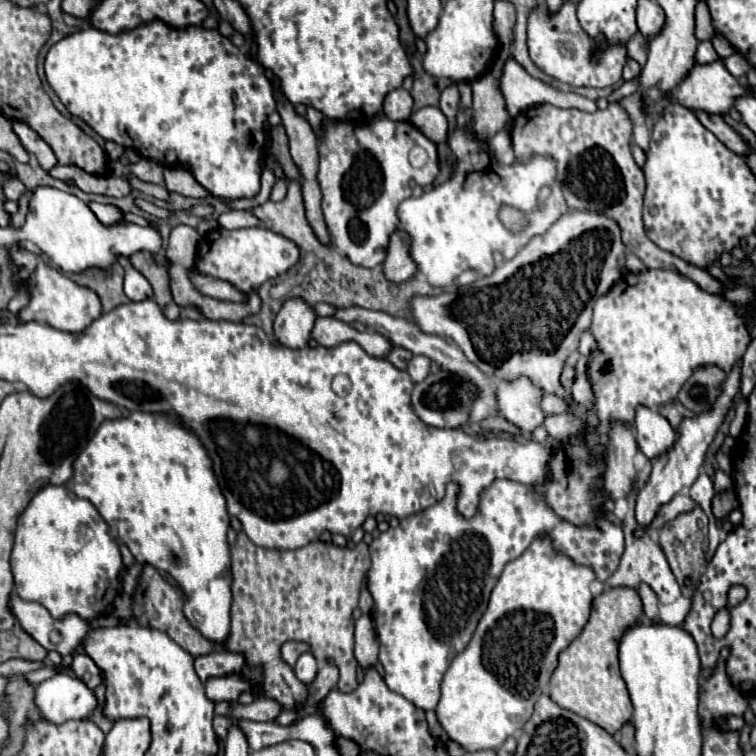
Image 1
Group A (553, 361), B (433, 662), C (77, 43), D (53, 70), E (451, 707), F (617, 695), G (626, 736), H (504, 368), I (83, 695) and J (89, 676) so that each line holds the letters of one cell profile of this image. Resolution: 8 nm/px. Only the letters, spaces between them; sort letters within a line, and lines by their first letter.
A H
B
C D
E
F
G
I
J

